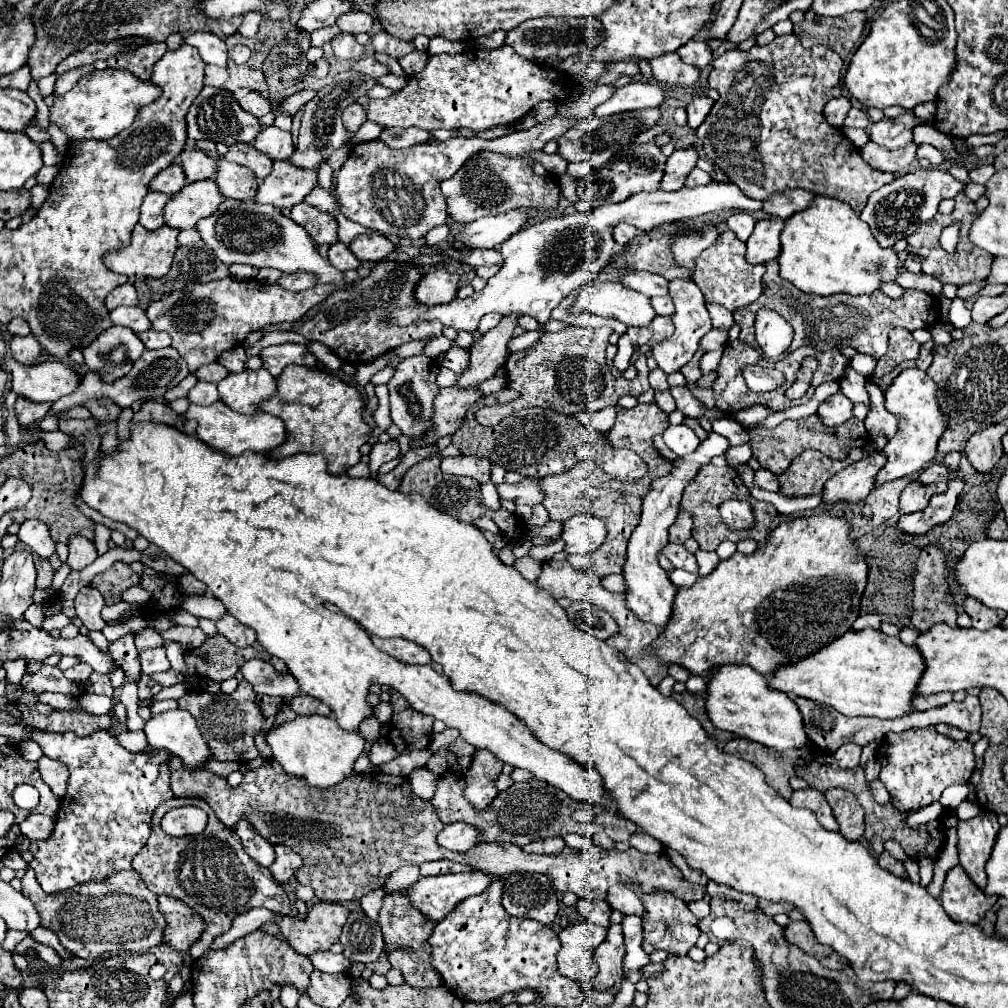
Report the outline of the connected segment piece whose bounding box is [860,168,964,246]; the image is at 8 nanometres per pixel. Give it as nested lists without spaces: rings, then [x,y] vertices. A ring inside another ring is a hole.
[[[918,168],[912,174],[898,176],[894,182],[882,186],[878,192],[872,192],[860,218],[870,226],[872,234],[882,246],[892,246],[898,240],[914,234],[918,228],[916,224],[932,220],[932,216],[936,216],[938,212],[938,204],[944,198],[954,198],[962,190],[964,184],[956,180],[950,172],[938,168]]]

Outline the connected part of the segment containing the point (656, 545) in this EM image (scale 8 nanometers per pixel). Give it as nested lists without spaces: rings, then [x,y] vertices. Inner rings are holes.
[[[712,432],[696,452],[678,458],[674,462],[676,470],[664,478],[658,478],[652,482],[652,490],[646,494],[642,504],[642,520],[632,532],[632,544],[628,544],[628,558],[624,564],[624,584],[626,584],[626,606],[644,622],[658,624],[658,628],[664,628],[670,614],[672,614],[672,602],[676,596],[676,586],[670,582],[668,572],[660,566],[658,556],[662,548],[668,544],[668,528],[678,516],[678,504],[680,496],[684,492],[684,486],[694,478],[694,474],[704,466],[704,462],[710,462],[712,456],[724,454],[728,450],[728,440],[716,432]],[[664,624],[664,626],[662,626]]]

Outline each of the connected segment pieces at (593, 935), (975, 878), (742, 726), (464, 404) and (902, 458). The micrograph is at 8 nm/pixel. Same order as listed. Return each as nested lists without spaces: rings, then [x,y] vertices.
[[[578,922],[566,926],[560,934],[558,972],[576,982],[590,982],[598,974],[594,952],[606,938],[606,928],[594,922]]]
[[[984,812],[972,820],[958,822],[960,866],[966,870],[970,880],[980,890],[984,890],[984,886],[986,886],[984,864],[990,858],[998,830],[1000,830],[1000,824],[998,824],[994,812]]]
[[[752,666],[716,668],[712,680],[708,682],[708,694],[710,696],[706,700],[706,710],[716,728],[728,730],[734,736],[748,738],[776,750],[812,746],[812,740],[804,732],[804,722],[798,706],[788,694],[772,690],[768,678],[752,670]]]
[[[454,384],[454,386],[442,388],[434,402],[434,430],[430,434],[426,434],[424,440],[410,442],[410,446],[428,446],[446,434],[454,434],[460,428],[466,410],[478,398],[482,398],[482,392],[478,386],[462,388],[462,386]]]
[[[918,368],[902,370],[894,378],[894,382],[886,388],[884,398],[886,398],[884,400],[886,410],[892,412],[900,420],[900,430],[896,438],[892,438],[882,450],[886,456],[886,464],[876,474],[876,486],[892,482],[896,478],[912,476],[920,472],[922,468],[926,468],[934,460],[938,440],[946,430],[946,416],[940,412],[938,402],[936,402],[936,382],[928,378],[922,370]]]

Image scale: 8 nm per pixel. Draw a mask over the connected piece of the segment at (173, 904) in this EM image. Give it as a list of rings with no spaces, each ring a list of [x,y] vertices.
[[[158,896],[158,902],[168,922],[168,928],[164,930],[164,942],[182,952],[184,964],[191,966],[194,959],[190,956],[189,949],[206,928],[204,918],[200,918],[198,912],[176,898]]]

